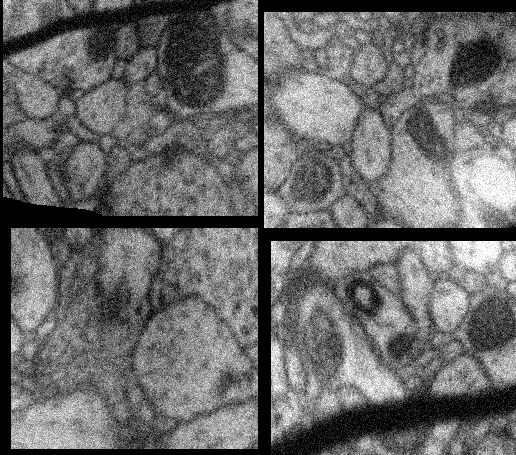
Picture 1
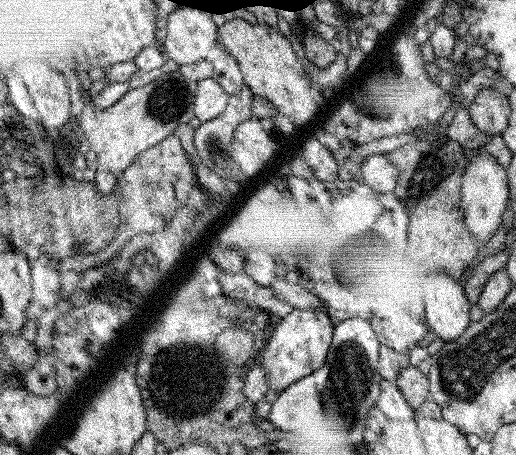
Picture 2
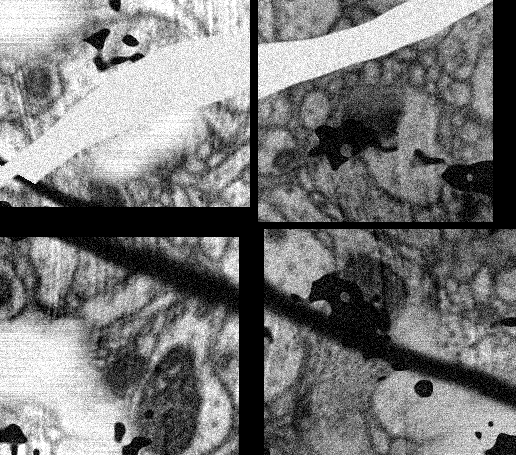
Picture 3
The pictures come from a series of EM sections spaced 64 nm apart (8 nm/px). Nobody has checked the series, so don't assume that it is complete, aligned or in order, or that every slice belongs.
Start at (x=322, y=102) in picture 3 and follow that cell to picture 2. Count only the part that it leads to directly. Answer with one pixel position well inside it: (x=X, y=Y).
(x=211, y=101)

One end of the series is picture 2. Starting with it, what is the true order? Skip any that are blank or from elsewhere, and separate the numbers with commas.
2, 1, 3

